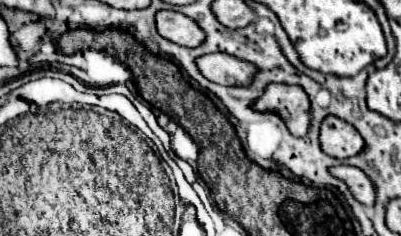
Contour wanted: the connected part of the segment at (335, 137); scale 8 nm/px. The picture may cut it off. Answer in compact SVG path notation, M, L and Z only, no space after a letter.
M337 116L323 118L323 124L319 128L319 144L325 154L339 160L355 156L365 148L359 132L349 122Z

